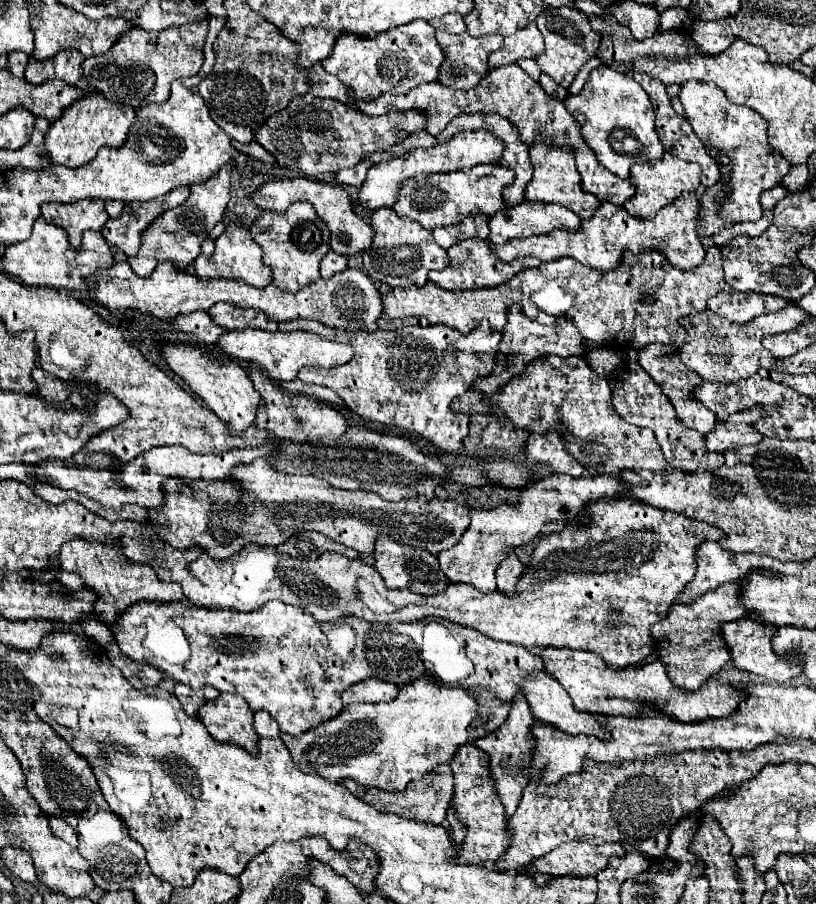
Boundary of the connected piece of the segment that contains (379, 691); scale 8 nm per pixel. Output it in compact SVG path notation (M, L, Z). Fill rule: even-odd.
M363 680L351 688L347 688L341 694L341 700L345 706L353 704L353 702L389 702L393 700L393 696L397 696L399 688L391 682L383 682L383 680Z

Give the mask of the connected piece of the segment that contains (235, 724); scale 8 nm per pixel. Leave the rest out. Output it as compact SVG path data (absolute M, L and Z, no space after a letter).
M219 694L217 700L205 704L205 708L201 708L199 718L205 724L205 728L209 730L209 734L213 734L215 740L241 744L243 748L247 748L249 752L255 754L255 744L259 740L259 734L253 730L253 710L249 708L249 704L245 704L245 700L241 700L241 696Z

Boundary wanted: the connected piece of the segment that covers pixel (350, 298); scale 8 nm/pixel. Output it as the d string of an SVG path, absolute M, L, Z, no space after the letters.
M171 260L159 264L153 270L153 274L147 278L135 276L135 272L127 262L115 262L113 266L101 270L101 278L91 284L89 296L95 304L107 308L117 316L127 316L137 312L159 320L171 320L177 314L209 310L217 302L229 302L239 308L261 310L275 322L309 318L325 326L351 330L351 332L357 330L375 332L377 320L383 314L383 302L379 290L375 288L373 280L369 280L369 276L359 268L345 268L329 280L317 280L309 284L309 288L291 294L291 292L281 292L271 284L265 288L255 288L249 284L241 284L237 280L199 280L187 270L177 268L177 264L173 264Z

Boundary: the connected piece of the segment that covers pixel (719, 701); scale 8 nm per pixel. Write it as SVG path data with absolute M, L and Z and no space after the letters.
M541 648L541 660L543 670L557 678L557 682L567 690L567 694L573 700L573 706L577 712L589 712L589 714L629 714L641 700L649 700L653 704L661 704L669 716L677 716L677 720L685 722L697 722L703 718L723 718L729 716L741 698L745 696L739 688L731 684L721 684L719 680L707 680L703 688L685 692L671 684L669 676L665 674L665 668L659 660L643 664L643 666L629 666L629 668L607 668L607 664L589 654L569 648Z

